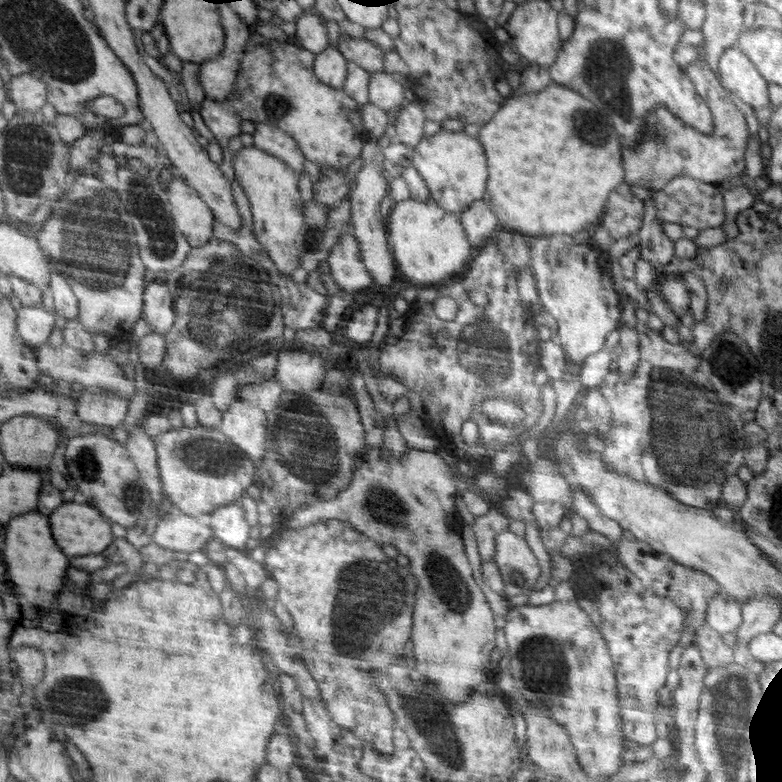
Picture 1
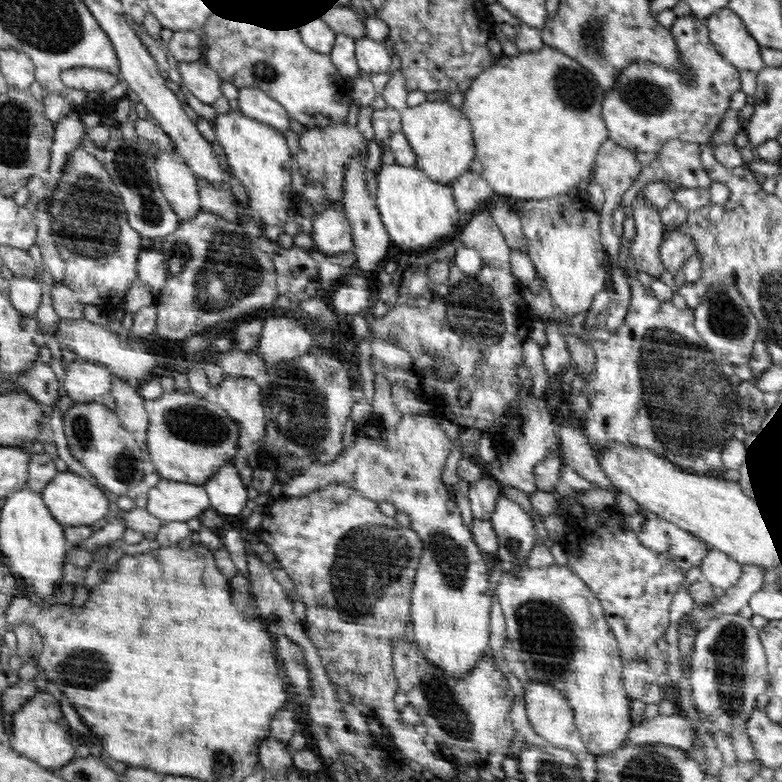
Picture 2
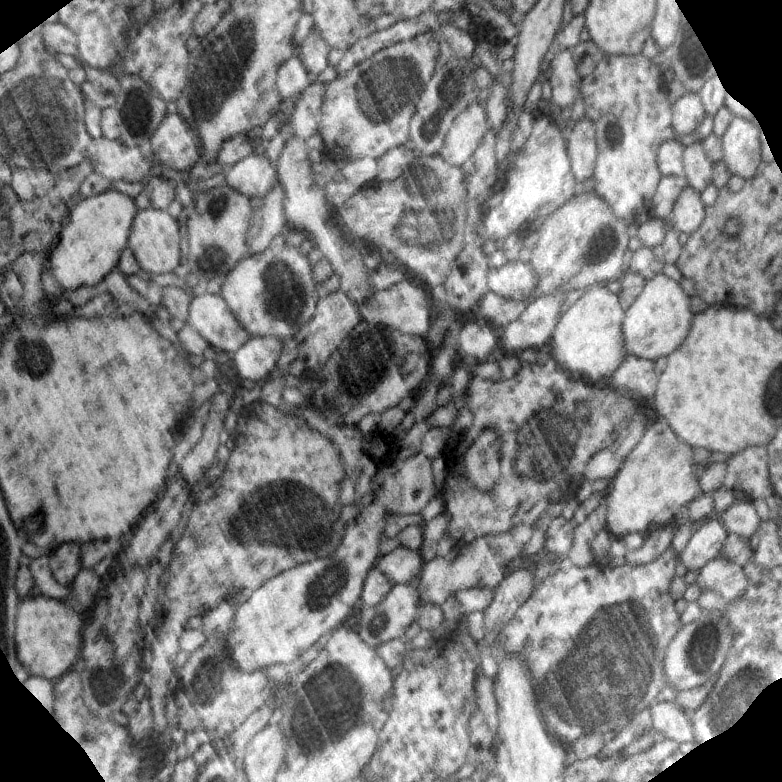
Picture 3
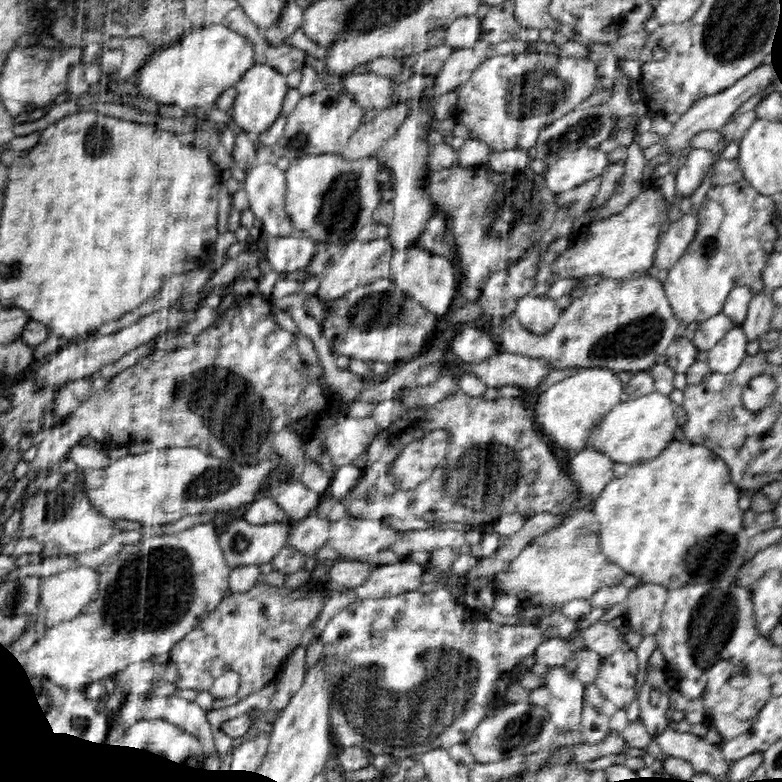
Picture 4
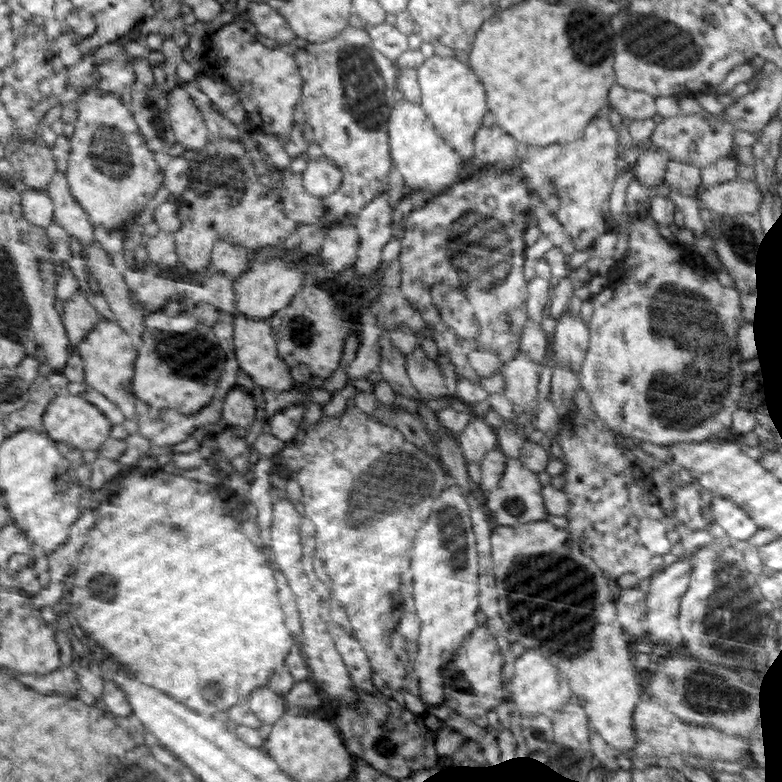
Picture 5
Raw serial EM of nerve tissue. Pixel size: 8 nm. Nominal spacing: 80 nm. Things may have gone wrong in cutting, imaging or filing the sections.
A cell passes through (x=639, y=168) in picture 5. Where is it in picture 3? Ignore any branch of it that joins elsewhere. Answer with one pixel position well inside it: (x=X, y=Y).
(x=741, y=519)

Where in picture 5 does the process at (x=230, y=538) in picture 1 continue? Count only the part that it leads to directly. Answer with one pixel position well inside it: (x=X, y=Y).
(x=239, y=411)

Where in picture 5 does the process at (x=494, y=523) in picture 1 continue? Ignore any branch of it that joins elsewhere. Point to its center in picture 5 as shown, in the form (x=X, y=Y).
(x=478, y=439)

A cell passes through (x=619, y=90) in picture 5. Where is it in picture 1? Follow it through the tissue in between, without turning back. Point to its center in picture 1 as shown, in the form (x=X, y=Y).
(x=624, y=213)

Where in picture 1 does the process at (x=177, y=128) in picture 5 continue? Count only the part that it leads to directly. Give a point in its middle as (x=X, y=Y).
(x=195, y=220)

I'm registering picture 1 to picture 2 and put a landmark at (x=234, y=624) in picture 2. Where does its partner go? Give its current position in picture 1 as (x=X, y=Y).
(x=236, y=657)

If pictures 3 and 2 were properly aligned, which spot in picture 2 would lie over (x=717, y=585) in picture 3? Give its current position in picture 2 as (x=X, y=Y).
(x=686, y=258)

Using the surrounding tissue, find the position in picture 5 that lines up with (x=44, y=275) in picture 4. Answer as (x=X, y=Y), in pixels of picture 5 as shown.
(x=221, y=657)

